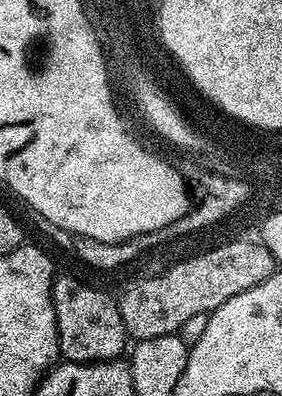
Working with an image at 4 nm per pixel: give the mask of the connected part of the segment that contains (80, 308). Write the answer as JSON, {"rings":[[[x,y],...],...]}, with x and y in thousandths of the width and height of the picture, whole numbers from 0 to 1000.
{"rings":[[[206,697],[188,712],[188,773],[202,808],[202,876],[230,912],[411,912],[447,889],[450,843],[429,773],[365,732],[273,699]]]}

